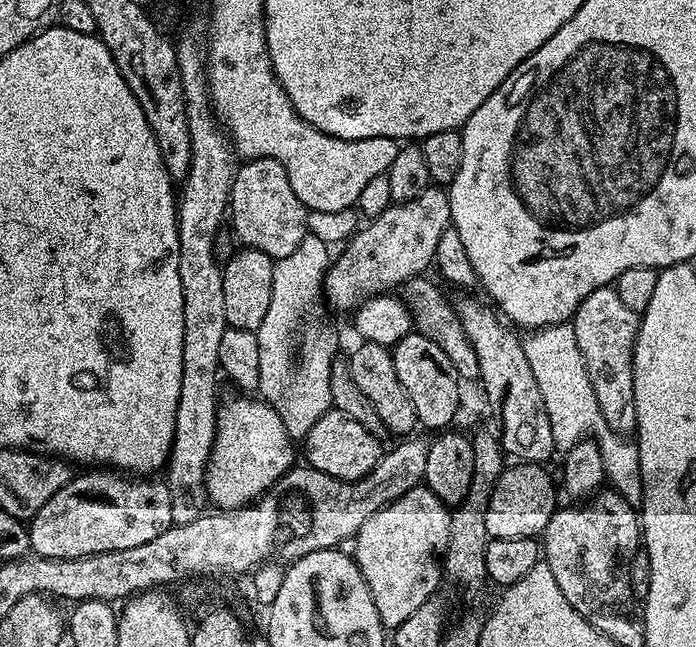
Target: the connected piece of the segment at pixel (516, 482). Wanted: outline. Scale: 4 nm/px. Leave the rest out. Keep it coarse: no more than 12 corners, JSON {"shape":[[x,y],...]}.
{"shape":[[544,464],[505,467],[486,506],[491,539],[536,538],[556,513]]}

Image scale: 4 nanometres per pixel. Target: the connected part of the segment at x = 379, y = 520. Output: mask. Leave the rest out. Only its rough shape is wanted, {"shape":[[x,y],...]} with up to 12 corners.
{"shape":[[417,486],[366,518],[354,559],[385,629],[437,595],[451,517]]}

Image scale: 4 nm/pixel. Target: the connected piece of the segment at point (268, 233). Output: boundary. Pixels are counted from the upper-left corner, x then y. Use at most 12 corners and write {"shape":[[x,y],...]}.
{"shape":[[282,162],[241,163],[230,224],[273,262],[309,235]]}

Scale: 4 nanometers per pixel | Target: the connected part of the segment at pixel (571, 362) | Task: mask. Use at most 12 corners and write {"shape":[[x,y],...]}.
{"shape":[[571,323],[529,331],[557,449],[591,438],[605,481],[644,502],[638,450],[606,422]]}

